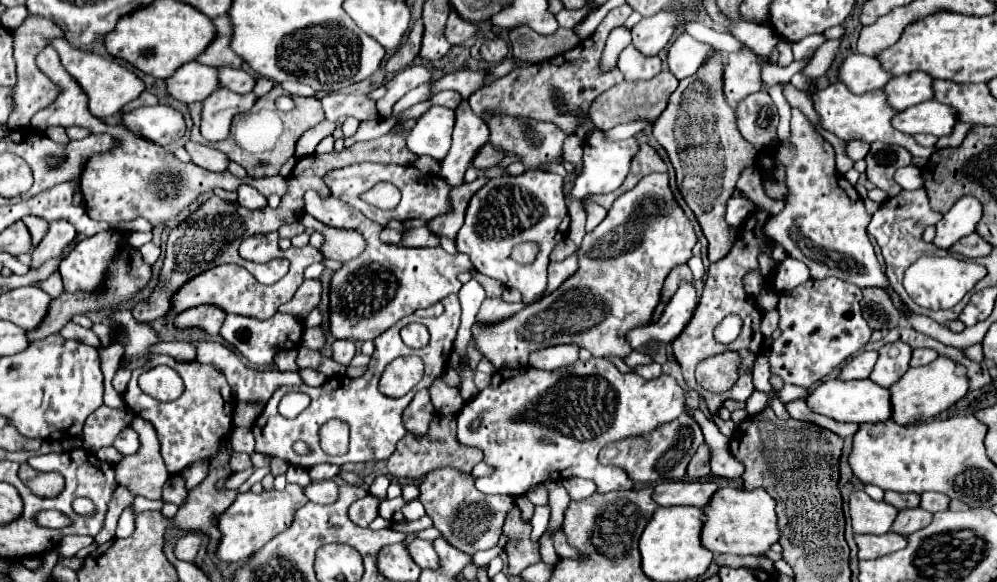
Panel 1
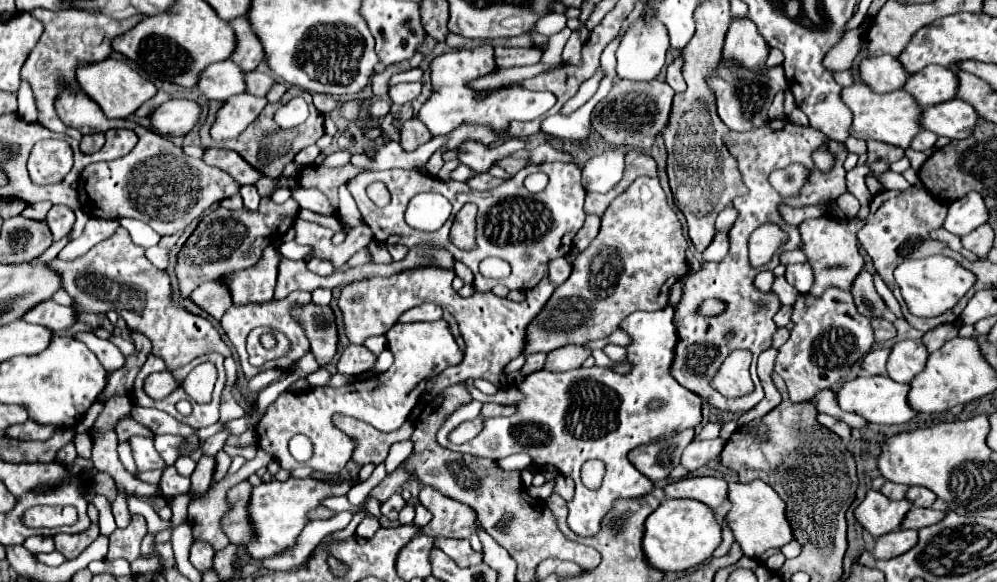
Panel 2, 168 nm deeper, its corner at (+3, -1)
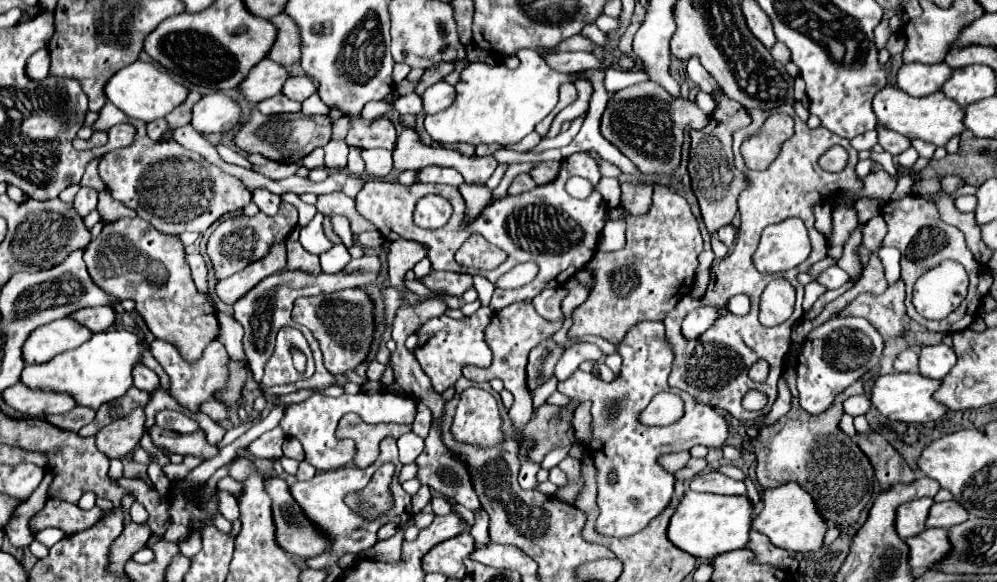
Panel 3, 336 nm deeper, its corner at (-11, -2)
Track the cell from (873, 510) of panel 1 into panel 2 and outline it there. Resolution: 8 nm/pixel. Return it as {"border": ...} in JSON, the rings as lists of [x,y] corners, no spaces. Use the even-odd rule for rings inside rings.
{"border":[[[869,491],[865,501],[857,507],[855,517],[859,523],[875,537],[891,533],[901,527],[901,521],[905,519],[907,511],[913,507],[907,499],[891,501],[879,491]]]}

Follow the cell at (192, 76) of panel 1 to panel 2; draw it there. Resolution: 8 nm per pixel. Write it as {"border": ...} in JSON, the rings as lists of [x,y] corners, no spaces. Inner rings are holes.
{"border":[[[229,59],[225,63],[213,63],[213,67],[201,75],[199,89],[207,99],[225,101],[233,95],[245,93],[245,71]]]}

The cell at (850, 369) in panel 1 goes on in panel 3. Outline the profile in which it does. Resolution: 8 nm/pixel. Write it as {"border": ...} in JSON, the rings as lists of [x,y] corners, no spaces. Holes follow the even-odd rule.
{"border":[[[907,348],[907,350],[903,350],[903,352],[895,358],[893,368],[895,368],[897,372],[917,372],[917,360],[919,360],[917,352],[915,352],[913,348]]]}

